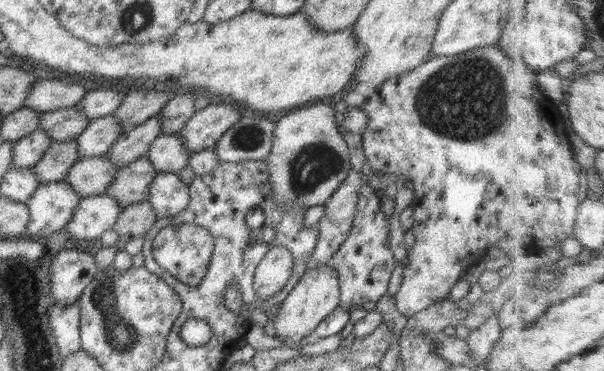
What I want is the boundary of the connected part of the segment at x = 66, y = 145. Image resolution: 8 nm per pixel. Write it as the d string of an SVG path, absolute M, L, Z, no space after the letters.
M52 142L50 148L44 152L42 159L32 167L32 173L36 173L38 183L58 183L63 181L68 170L80 159L76 142Z

